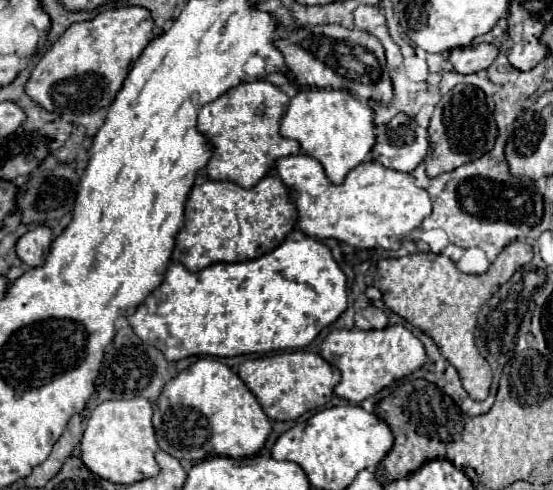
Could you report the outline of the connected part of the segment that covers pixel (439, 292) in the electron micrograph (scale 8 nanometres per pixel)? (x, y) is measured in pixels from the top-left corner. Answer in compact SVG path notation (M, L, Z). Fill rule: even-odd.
M513 241L499 253L487 273L467 275L461 273L457 265L441 253L411 253L397 259L381 259L377 263L377 273L371 285L375 285L383 293L383 301L391 311L405 317L411 325L425 331L437 343L441 355L447 357L449 363L457 369L465 391L473 399L483 401L489 393L493 373L489 363L481 357L481 353L477 353L475 347L473 331L477 325L477 313L481 305L489 301L489 297L493 297L493 293L531 259L533 247L525 241Z

